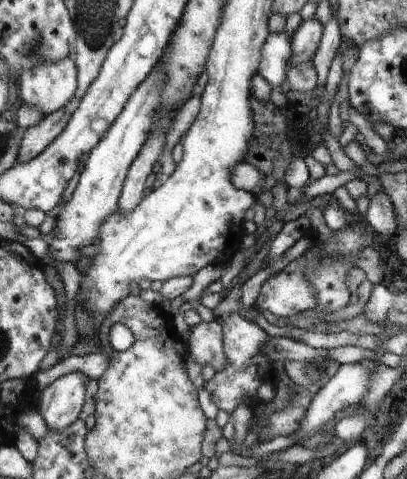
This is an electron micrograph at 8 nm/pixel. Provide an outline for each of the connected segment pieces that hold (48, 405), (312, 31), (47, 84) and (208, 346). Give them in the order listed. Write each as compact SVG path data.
M72 372L60 376L41 392L40 414L49 429L64 431L79 418L88 401L86 386L85 374Z
M316 18L304 20L297 31L291 36L292 40L292 64L298 65L310 61L319 48L323 34L323 26Z
M73 56L24 70L17 81L18 102L35 107L43 116L62 109L76 95L77 66Z
M216 320L201 322L190 330L188 354L203 367L209 366L216 373L221 372L227 366L221 324Z

